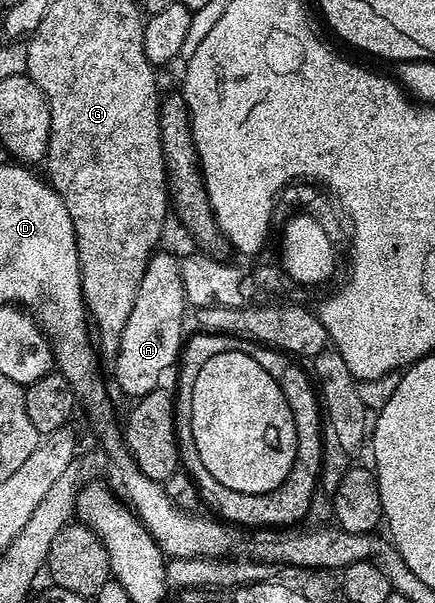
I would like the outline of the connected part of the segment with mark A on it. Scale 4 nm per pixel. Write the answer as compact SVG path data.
M164 250L154 252L143 274L143 282L139 282L139 295L135 297L131 318L127 318L117 359L112 365L114 378L127 395L140 398L155 390L162 383L161 375L178 363L183 351L181 323L185 320L185 308L181 260Z

